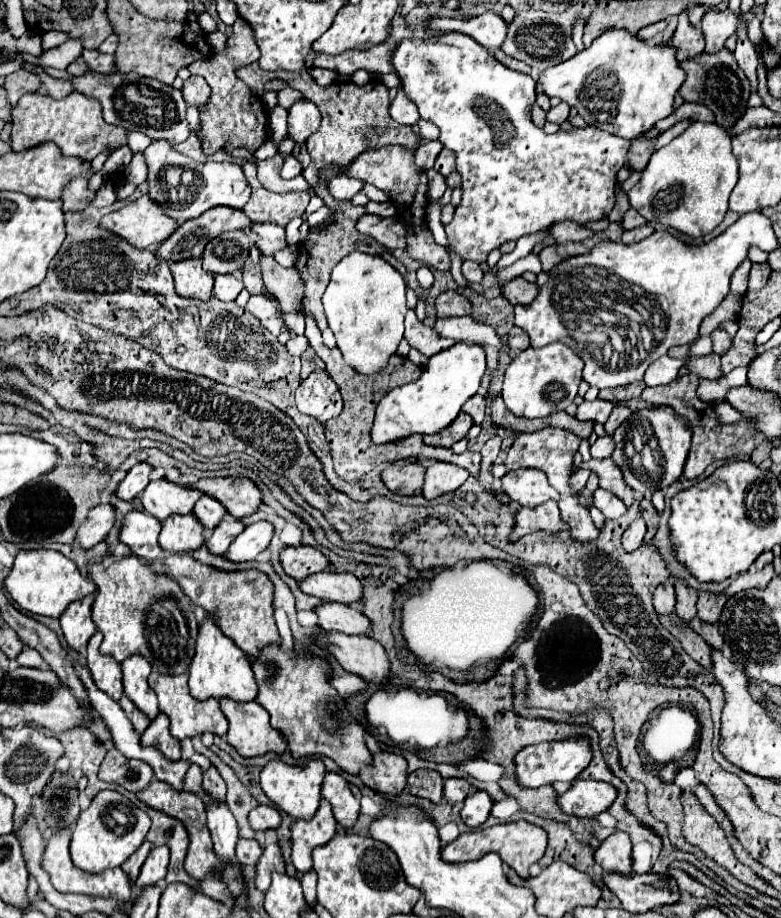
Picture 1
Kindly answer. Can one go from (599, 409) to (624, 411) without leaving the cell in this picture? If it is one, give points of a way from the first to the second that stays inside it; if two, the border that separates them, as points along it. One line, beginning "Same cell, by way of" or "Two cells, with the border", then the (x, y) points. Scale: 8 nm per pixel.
Two cells, with the border (604, 424), (607, 422), (607, 419), (609, 419), (610, 414), (612, 413), (612, 410), (615, 408), (616, 404)

